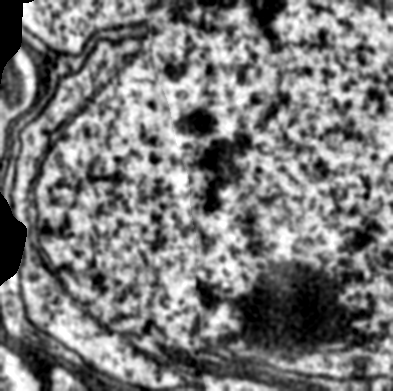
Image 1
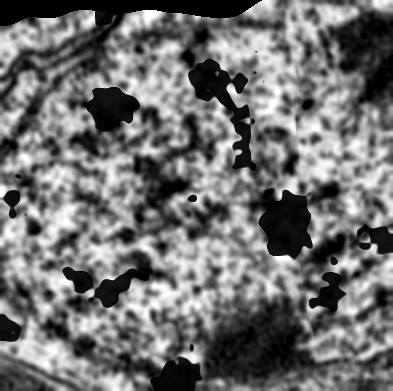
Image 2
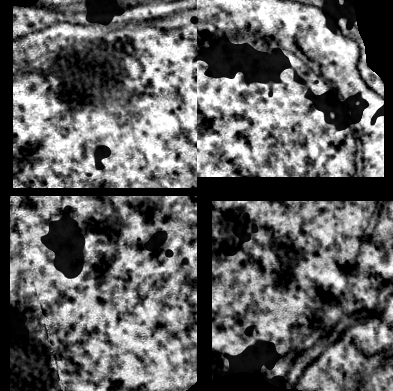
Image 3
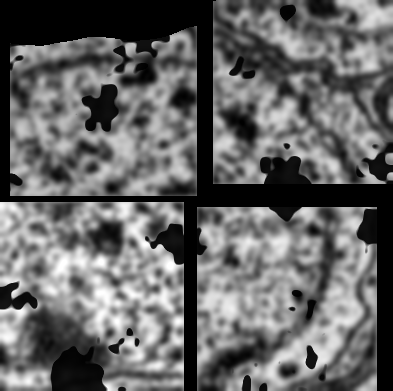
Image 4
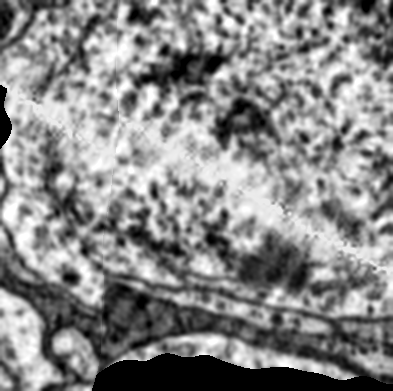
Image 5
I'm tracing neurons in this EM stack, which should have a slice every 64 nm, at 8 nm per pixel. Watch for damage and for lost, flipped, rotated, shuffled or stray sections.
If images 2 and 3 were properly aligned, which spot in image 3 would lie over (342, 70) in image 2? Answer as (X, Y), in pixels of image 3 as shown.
(45, 340)

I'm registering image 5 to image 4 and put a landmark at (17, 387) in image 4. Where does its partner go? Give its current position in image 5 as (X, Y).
(321, 313)

